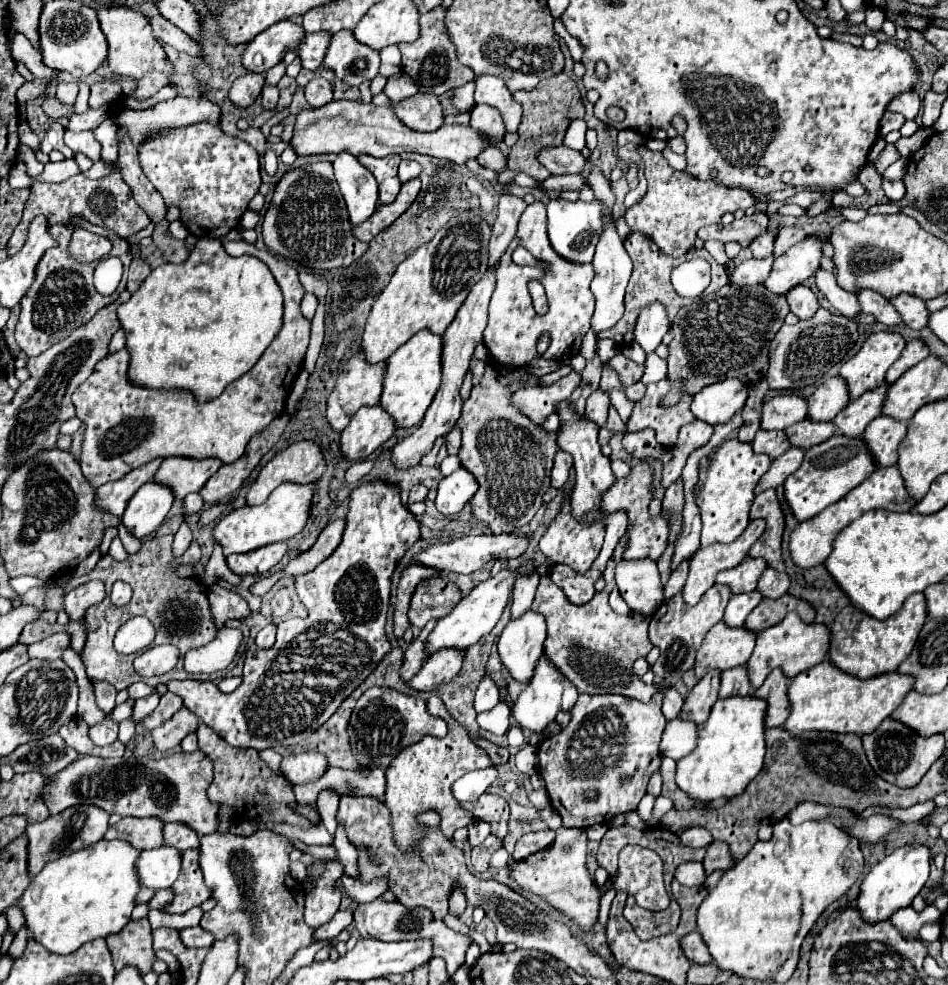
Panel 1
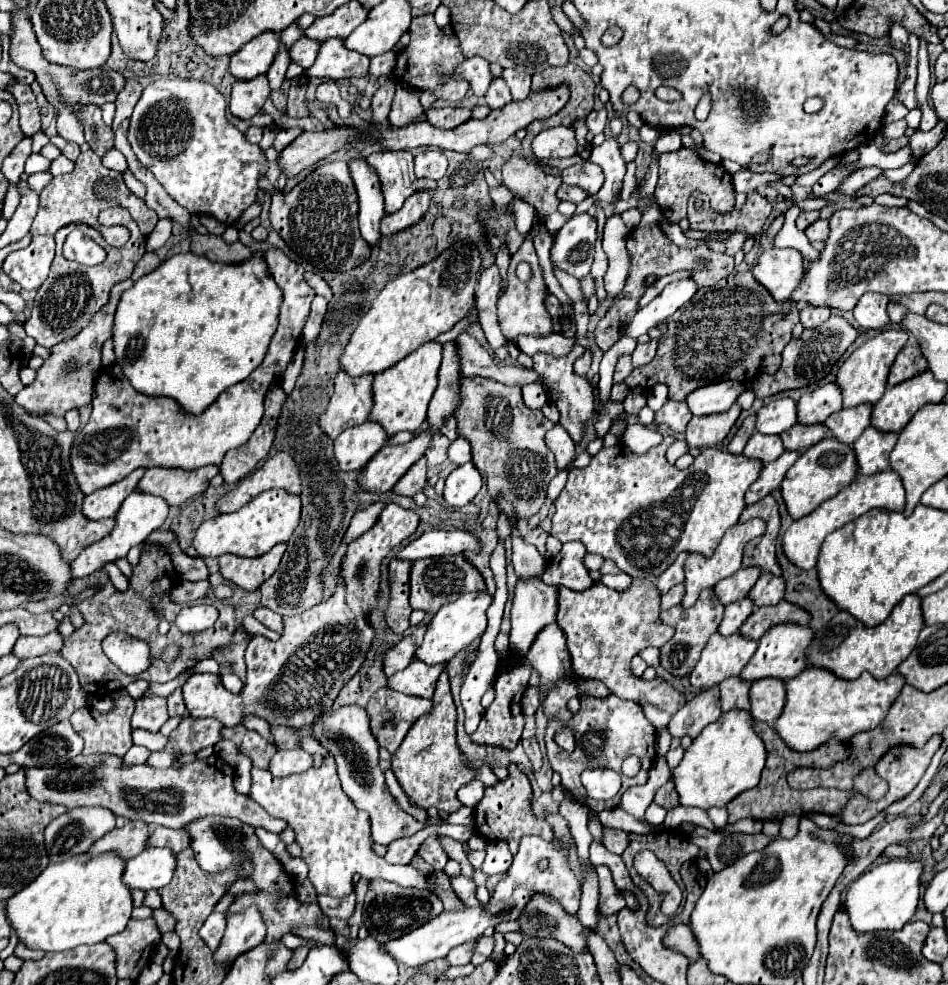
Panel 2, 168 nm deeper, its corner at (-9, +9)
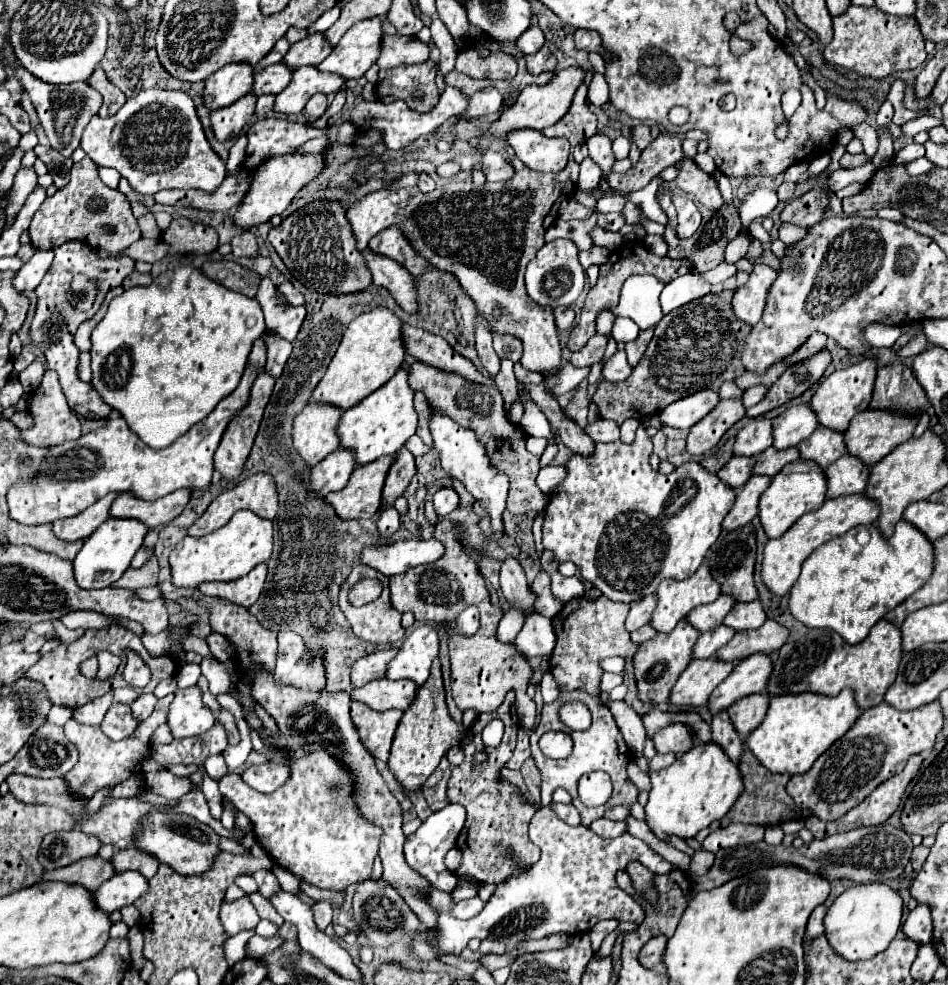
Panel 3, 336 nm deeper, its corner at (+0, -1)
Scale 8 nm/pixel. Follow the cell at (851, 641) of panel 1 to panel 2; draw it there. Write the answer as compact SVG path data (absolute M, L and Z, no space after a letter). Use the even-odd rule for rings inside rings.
M916 594L904 596L892 610L892 614L878 626L864 626L850 612L838 612L822 630L816 632L814 642L808 648L810 666L828 668L840 678L854 680L864 670L874 678L886 678L900 666L902 660L910 656L916 646L918 634L924 628L924 616L920 612L920 598Z

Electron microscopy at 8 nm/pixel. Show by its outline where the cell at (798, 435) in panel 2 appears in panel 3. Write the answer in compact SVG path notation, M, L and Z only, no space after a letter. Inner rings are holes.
M767 448L757 456L757 464L753 466L753 476L769 476L773 478L785 464L799 460L799 450L797 448L787 448L787 450L773 450Z

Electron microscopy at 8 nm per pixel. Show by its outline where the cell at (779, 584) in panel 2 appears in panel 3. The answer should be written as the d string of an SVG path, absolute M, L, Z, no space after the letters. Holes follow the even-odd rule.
M755 600L747 604L735 604L727 614L727 618L723 620L723 624L733 628L735 632L745 632L745 630L757 630L759 626L763 626L765 620L767 620L765 612L761 604Z

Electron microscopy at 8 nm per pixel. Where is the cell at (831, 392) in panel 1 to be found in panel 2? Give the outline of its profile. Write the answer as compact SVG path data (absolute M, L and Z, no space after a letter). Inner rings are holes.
M836 382L818 386L806 392L798 400L798 422L800 424L818 424L824 422L830 414L842 410L842 394Z

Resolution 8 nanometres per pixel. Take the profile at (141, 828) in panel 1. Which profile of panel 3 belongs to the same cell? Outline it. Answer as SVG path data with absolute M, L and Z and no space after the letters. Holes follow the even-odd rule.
M93 856L93 858L83 858L67 868L59 868L59 870L51 870L51 872L43 872L43 882L49 880L57 880L57 882L67 882L67 884L79 884L85 890L95 892L105 880L109 880L115 874L111 862Z

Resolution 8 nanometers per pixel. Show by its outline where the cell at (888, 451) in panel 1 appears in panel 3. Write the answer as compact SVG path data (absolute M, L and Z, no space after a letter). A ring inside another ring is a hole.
M845 454L825 470L827 478L827 498L839 498L849 494L859 494L865 490L869 480L869 468L857 458Z

